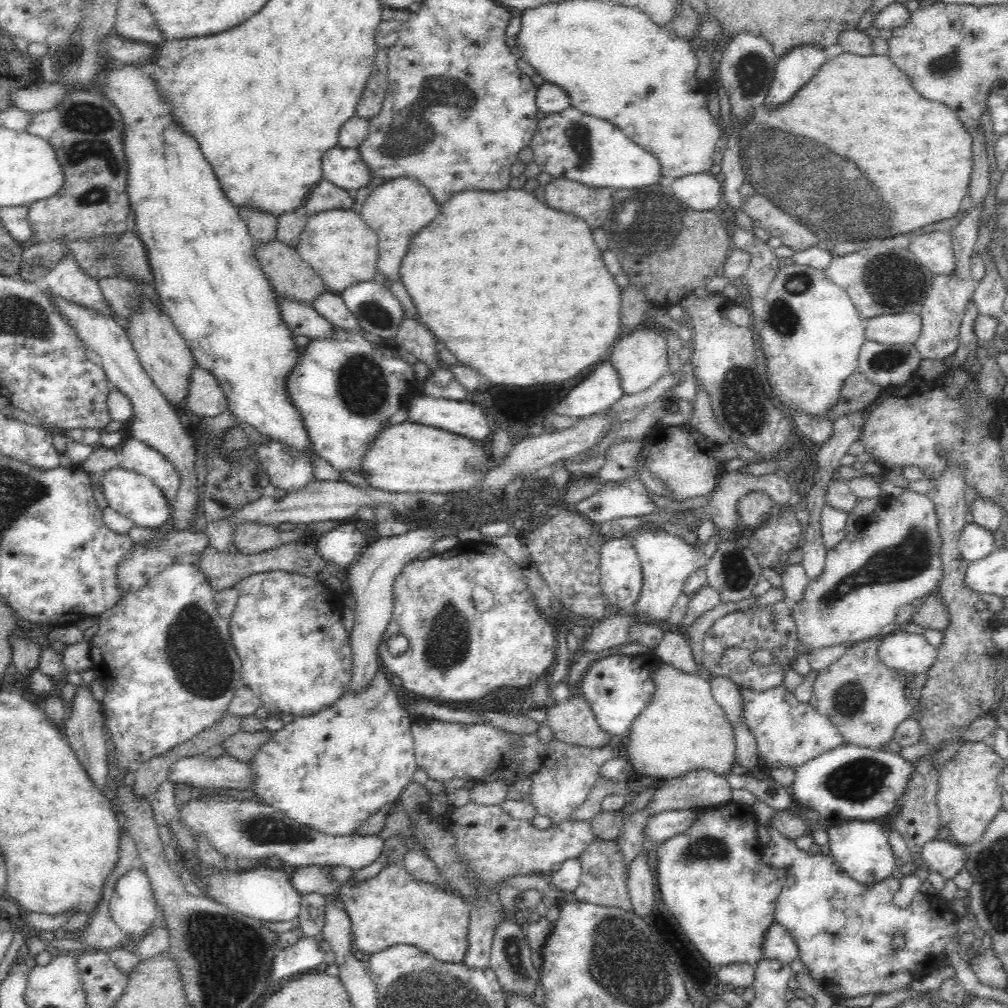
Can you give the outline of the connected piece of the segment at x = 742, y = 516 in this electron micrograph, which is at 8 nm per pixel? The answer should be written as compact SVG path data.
M754 491L745 494L736 504L739 525L748 529L757 528L768 519L773 506L775 505L772 499L764 492Z

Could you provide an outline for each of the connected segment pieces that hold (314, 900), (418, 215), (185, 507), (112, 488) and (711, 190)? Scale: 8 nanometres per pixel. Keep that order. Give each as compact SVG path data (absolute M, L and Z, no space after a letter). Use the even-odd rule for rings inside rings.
M312 892L301 896L301 910L298 921L302 931L301 938L322 939L324 926L326 926L326 902L327 896Z
M407 177L388 179L374 187L359 212L362 220L377 234L379 257L377 272L384 278L400 280L400 264L408 250L410 238L436 218L440 206L436 204L432 193L418 181Z
M49 290L48 295L50 295L50 301L54 303L56 311L70 323L70 326L74 327L82 346L86 347L91 356L99 361L111 387L122 392L122 395L129 399L132 406L132 417L134 417L132 426L130 426L132 436L148 444L154 450L158 450L176 467L177 473L181 476L181 485L176 498L171 502L171 511L174 514L176 531L187 531L192 518L196 516L198 484L194 471L195 440L182 427L178 419L180 412L174 410L174 406L164 398L162 392L150 379L149 374L140 364L128 335L118 322L93 308L66 300Z
M116 465L103 472L101 486L108 507L130 518L136 528L158 528L170 518L170 506L162 494L162 489L143 474Z
M688 174L674 179L672 190L675 197L695 211L717 210L722 196L722 183L716 180L714 174Z

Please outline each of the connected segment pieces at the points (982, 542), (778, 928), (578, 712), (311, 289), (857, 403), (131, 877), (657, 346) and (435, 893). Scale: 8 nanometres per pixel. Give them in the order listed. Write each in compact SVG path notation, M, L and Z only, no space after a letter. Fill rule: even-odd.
M975 523L966 524L958 539L960 554L969 563L984 558L995 549L993 533Z
M772 922L766 930L762 944L763 958L778 960L783 964L789 964L798 958L798 948L794 938L788 930L778 922Z
M574 691L560 703L547 703L545 722L556 739L574 746L600 748L614 742L610 733L602 730L590 705Z
M277 238L270 242L257 242L254 246L255 257L260 262L264 276L269 279L270 285L279 294L302 302L312 302L318 294L326 291L322 285L322 278L312 267L302 260L295 247L280 242Z
M854 372L844 380L840 397L837 403L829 409L826 418L829 418L830 422L834 422L852 412L860 412L866 409L870 403L876 402L885 389L873 384L864 375Z
M137 864L116 881L110 916L126 934L126 944L138 942L158 916L151 885Z
M643 327L623 333L615 341L606 360L614 366L618 373L623 395L632 395L646 390L653 386L654 382L658 382L662 376L668 374L668 350L666 348L668 346L663 333L657 332L656 329Z
M401 862L388 863L374 878L362 882L350 880L350 890L340 898L343 910L348 913L354 938L354 948L371 955L389 946L416 946L422 952L431 954L442 962L462 963L468 950L468 932L471 904L458 894L452 894L443 888L417 880L402 866Z

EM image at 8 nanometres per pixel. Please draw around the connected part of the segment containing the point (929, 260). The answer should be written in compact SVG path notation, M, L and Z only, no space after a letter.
M932 231L919 235L909 243L910 252L918 262L932 274L950 274L954 268L954 249L952 235L945 231Z

